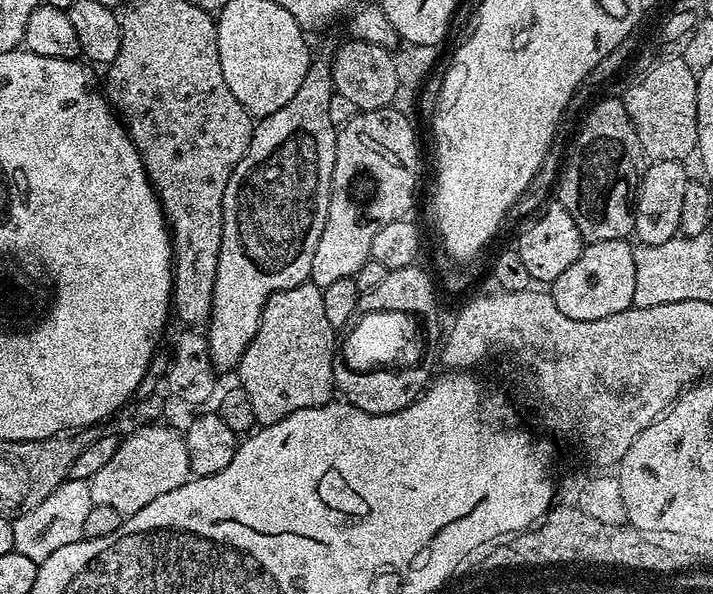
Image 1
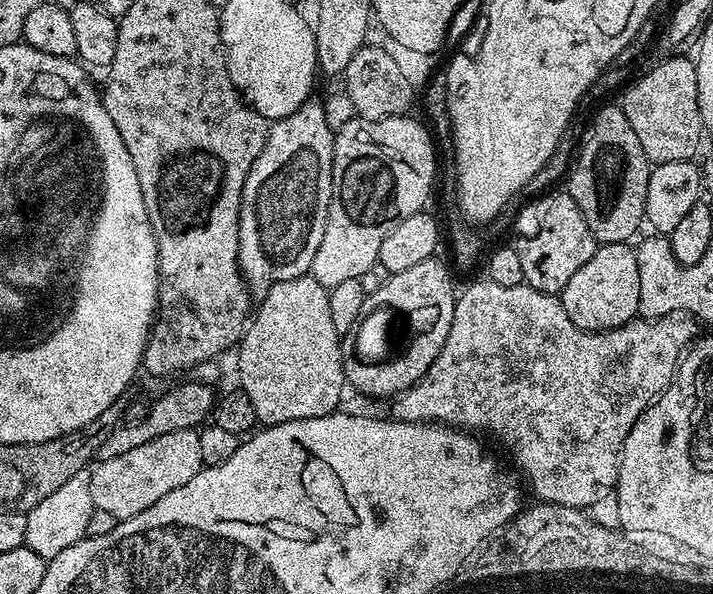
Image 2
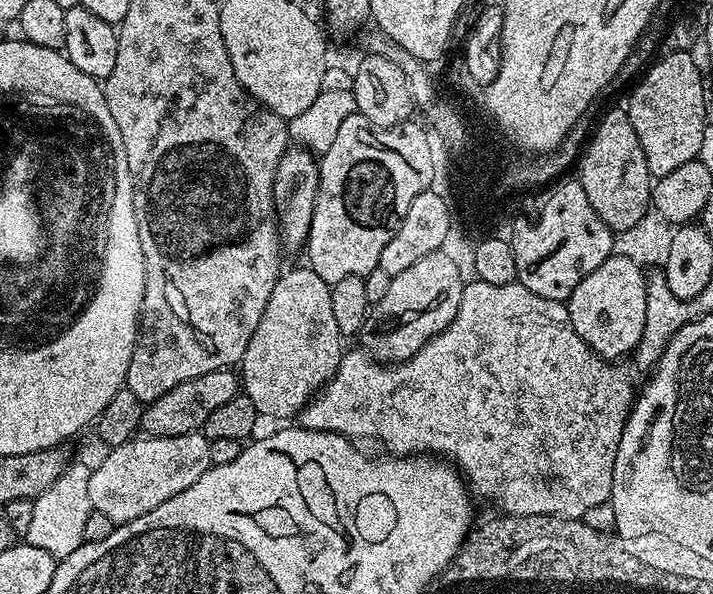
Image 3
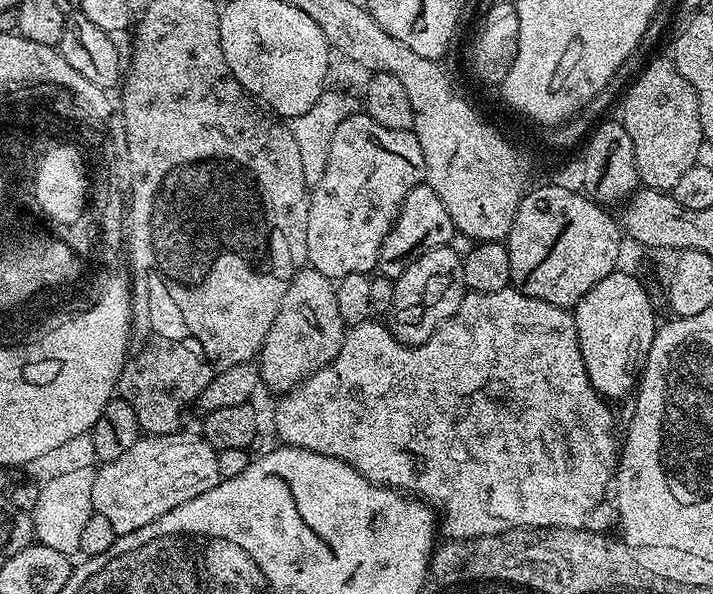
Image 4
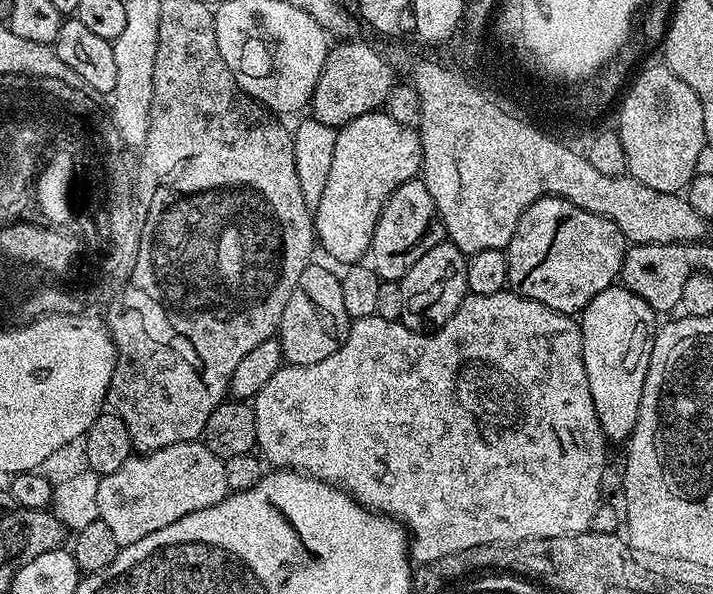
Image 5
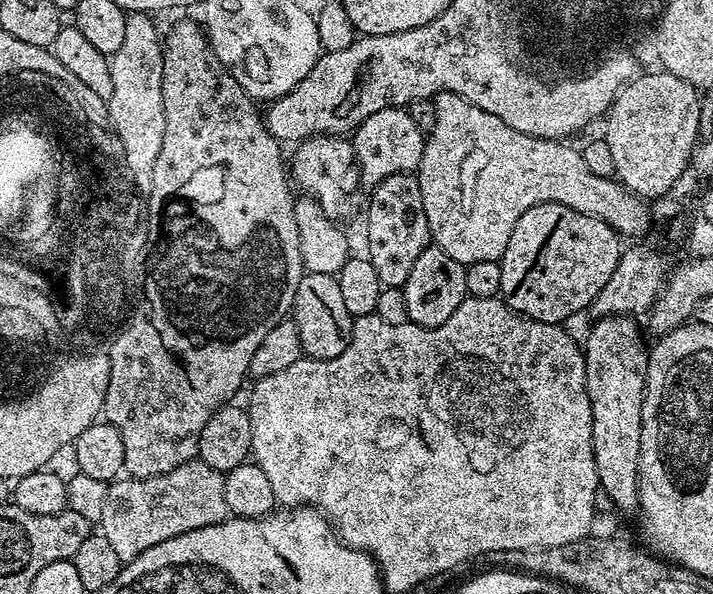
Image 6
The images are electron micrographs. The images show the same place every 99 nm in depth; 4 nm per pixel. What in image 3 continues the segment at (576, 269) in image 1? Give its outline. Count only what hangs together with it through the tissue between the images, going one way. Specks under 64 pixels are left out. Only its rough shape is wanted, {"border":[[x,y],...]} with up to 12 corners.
{"border":[[610,255],[574,286],[570,322],[599,356],[632,354],[646,272]]}

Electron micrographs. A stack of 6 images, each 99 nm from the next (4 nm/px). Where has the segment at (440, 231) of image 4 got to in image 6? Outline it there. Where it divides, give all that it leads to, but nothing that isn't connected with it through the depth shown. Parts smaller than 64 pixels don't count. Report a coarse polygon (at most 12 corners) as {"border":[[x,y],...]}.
{"border":[[399,172],[371,189],[368,252],[403,288],[430,246],[422,186]]}

